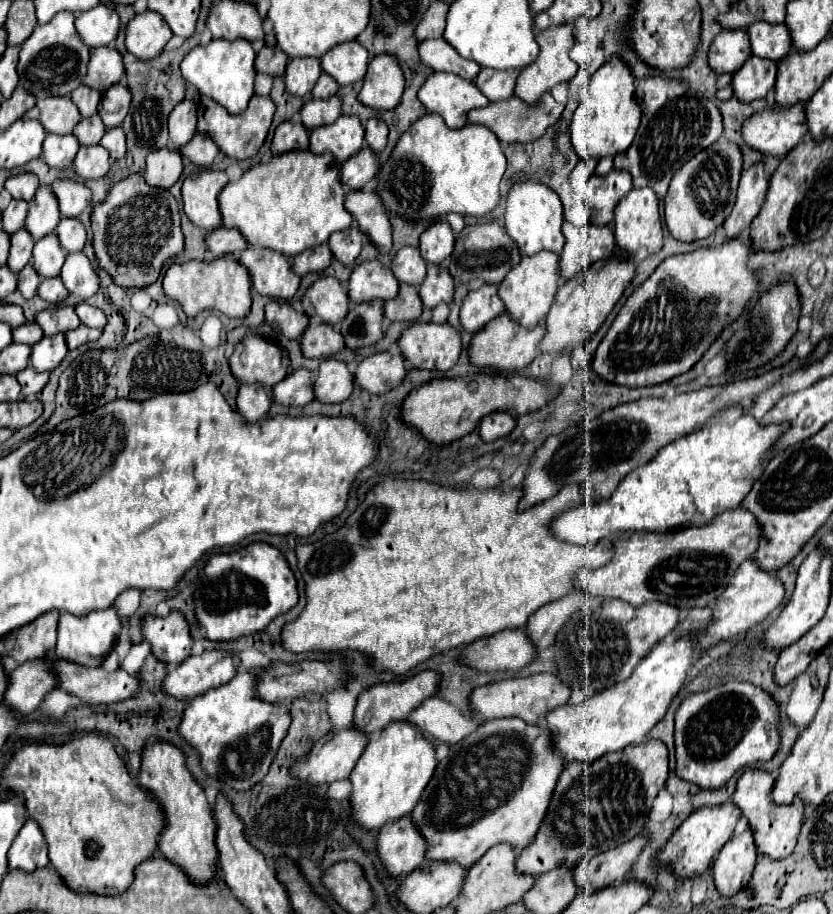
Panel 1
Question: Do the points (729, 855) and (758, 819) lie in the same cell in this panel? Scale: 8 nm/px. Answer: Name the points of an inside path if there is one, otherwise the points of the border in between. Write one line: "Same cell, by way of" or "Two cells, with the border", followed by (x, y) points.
Two cells, with the border (749, 827), (753, 828), (753, 839), (756, 843), (757, 851), (759, 851), (760, 854)

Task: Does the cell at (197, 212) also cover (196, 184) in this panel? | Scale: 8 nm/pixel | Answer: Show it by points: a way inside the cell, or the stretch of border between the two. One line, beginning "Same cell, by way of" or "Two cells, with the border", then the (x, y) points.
Same cell, by way of (199, 198)

